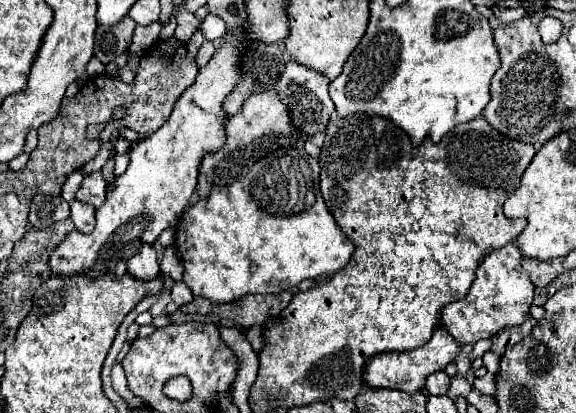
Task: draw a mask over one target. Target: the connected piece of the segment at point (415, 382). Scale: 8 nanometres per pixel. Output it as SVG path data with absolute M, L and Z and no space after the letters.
M435 329L431 339L423 347L417 347L413 351L395 351L395 353L375 355L375 359L365 363L363 383L373 389L397 389L405 393L417 393L425 389L425 379L435 371L443 371L447 363L453 361L453 357L459 351L461 351L461 345L457 345L453 337L449 337L443 329Z

